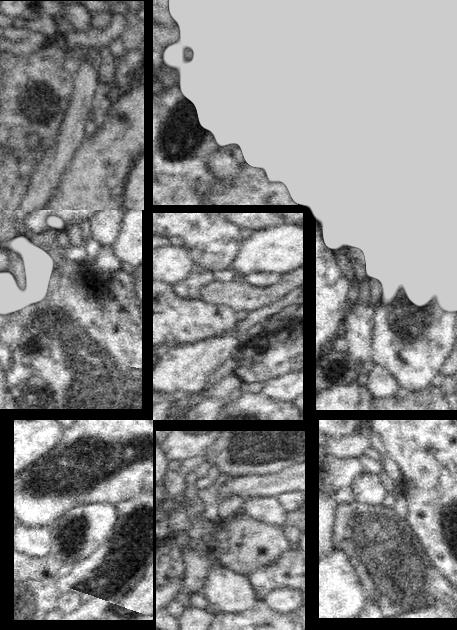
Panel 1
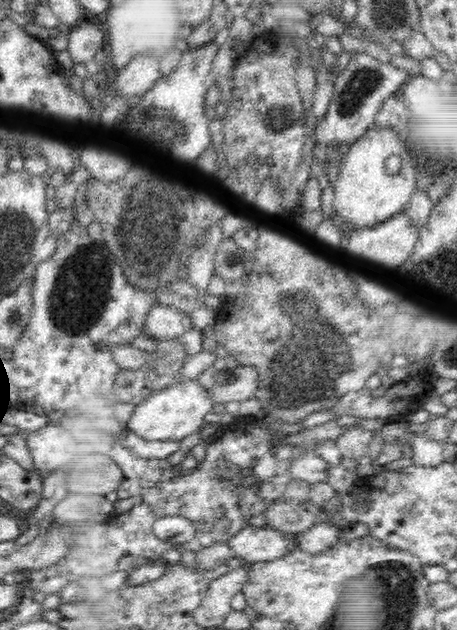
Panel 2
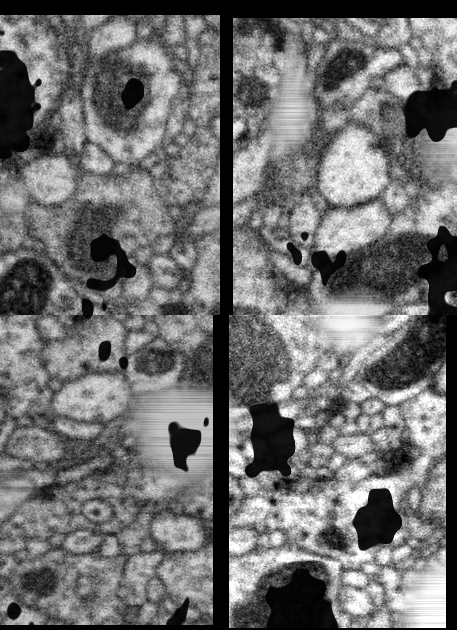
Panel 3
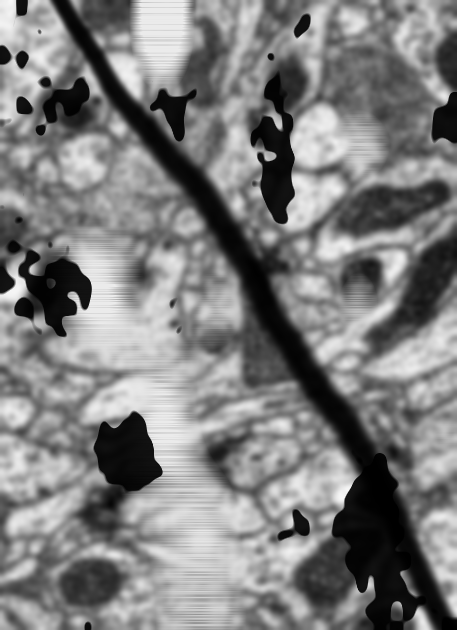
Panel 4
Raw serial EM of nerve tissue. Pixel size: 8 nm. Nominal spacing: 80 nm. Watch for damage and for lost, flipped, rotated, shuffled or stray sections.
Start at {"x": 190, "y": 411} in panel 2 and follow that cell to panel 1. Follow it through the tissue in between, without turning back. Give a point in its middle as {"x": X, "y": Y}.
{"x": 281, "y": 249}

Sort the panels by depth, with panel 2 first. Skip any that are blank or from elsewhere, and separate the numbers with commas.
2, 3, 1, 4

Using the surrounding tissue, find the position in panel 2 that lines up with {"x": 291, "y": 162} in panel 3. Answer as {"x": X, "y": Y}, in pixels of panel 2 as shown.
{"x": 311, "y": 187}

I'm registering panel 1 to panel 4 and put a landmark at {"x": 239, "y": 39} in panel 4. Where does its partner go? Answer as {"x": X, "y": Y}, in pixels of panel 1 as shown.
{"x": 78, "y": 96}

